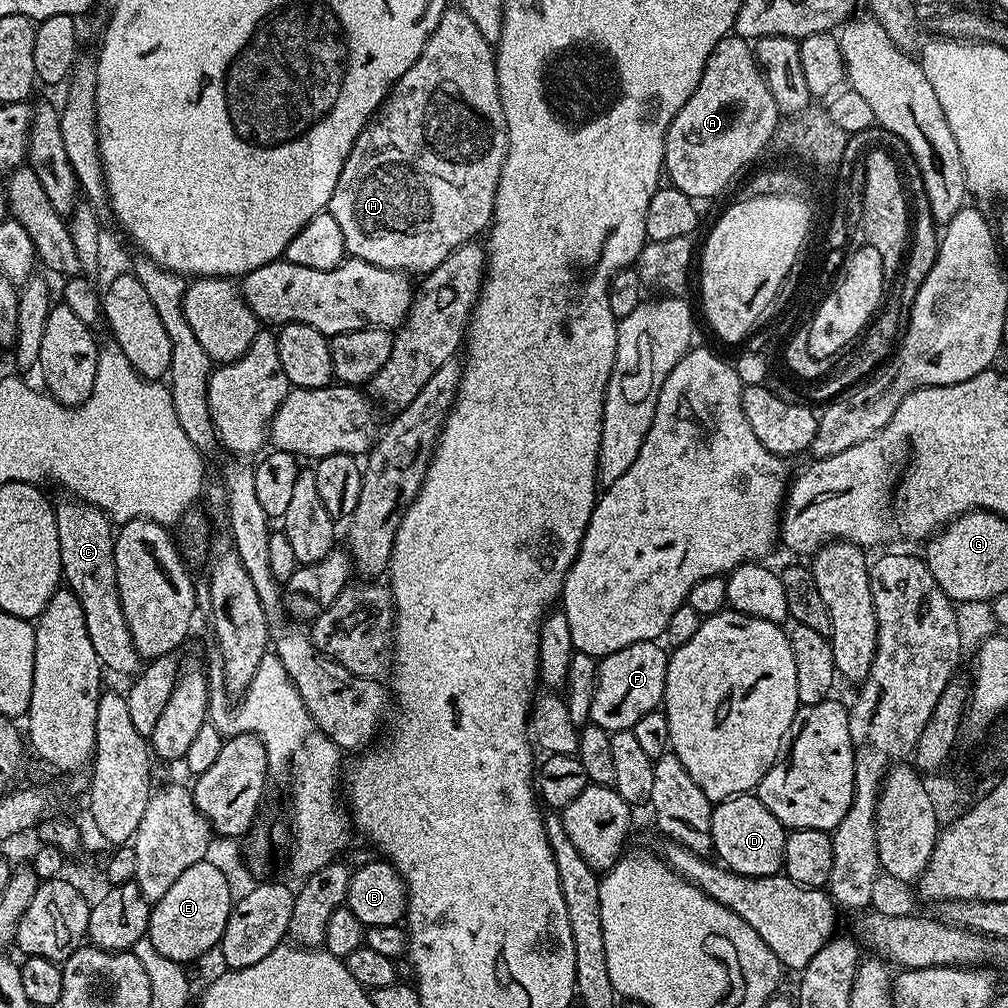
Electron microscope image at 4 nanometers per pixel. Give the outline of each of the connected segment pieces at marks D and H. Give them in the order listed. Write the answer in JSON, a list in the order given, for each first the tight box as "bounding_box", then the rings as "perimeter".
[{"bounding_box":[712,794,784,876],"perimeter":[[[754,794],[732,796],[721,800],[712,809],[712,847],[719,863],[743,876],[775,876],[784,867],[783,824],[762,806]]]},{"bounding_box":[327,6,508,274],"perimeter":[[[449,6],[445,8],[438,26],[430,34],[426,46],[422,46],[422,54],[402,74],[402,78],[396,80],[395,86],[388,92],[388,96],[381,104],[380,109],[373,114],[367,126],[358,134],[346,162],[342,166],[342,174],[338,174],[338,186],[334,186],[334,194],[330,198],[327,211],[338,222],[338,227],[342,230],[344,239],[344,250],[349,257],[370,262],[374,266],[382,266],[386,270],[413,274],[427,274],[434,270],[458,246],[475,241],[480,231],[492,223],[492,211],[494,210],[494,198],[498,190],[498,178],[502,174],[504,159],[508,153],[508,127],[506,126],[506,114],[502,110],[502,98],[498,90],[498,74],[496,73],[496,53],[493,45],[488,44],[486,38],[482,36],[482,31],[474,26],[474,21],[463,13],[462,10]]]}]

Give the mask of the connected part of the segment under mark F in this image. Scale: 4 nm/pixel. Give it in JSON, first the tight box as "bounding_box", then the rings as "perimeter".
{"bounding_box":[590,640,669,732],"perimeter":[[[654,640],[634,642],[614,654],[603,657],[596,669],[596,689],[594,702],[590,706],[591,723],[598,725],[607,732],[626,732],[638,722],[638,718],[646,718],[646,714],[657,711],[661,707],[666,686],[666,670],[668,669],[669,653],[660,649],[661,645]]]}

